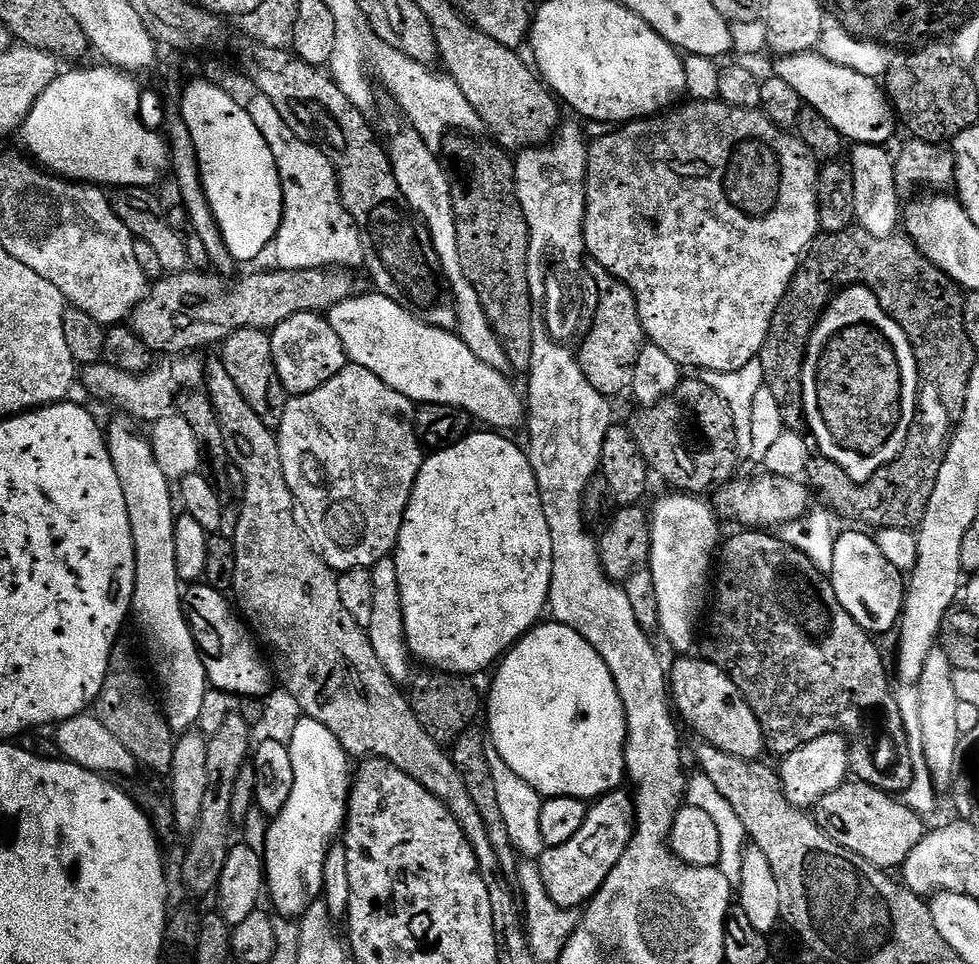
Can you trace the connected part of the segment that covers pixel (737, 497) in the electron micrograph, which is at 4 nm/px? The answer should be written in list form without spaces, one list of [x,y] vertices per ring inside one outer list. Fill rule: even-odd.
[[[761,474],[753,480],[733,478],[717,487],[714,495],[714,508],[725,521],[737,520],[740,526],[748,530],[768,530],[775,526],[783,526],[790,520],[795,520],[809,507],[807,483],[790,477],[780,477]]]

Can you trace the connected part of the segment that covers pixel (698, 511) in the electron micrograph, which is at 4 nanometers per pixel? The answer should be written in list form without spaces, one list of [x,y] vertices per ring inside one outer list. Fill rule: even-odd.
[[[672,495],[676,496],[662,497],[652,512],[650,508],[647,567],[654,578],[659,631],[664,631],[669,646],[677,648],[677,653],[688,654],[693,651],[692,643],[698,640],[696,623],[700,620],[700,611],[706,608],[714,557],[722,544],[721,521],[713,505],[709,501],[707,504],[699,495]]]

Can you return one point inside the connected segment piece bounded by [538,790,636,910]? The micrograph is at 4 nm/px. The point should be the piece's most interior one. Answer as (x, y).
(573, 872)

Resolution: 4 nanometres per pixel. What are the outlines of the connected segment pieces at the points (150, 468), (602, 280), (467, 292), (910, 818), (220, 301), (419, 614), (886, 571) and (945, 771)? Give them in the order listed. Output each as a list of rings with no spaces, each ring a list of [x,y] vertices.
[[[116,414],[109,419],[106,425],[106,439],[108,441],[108,453],[114,462],[114,470],[118,474],[118,482],[122,482],[122,494],[126,498],[126,510],[130,514],[130,530],[132,531],[134,546],[136,547],[136,586],[134,588],[134,594],[132,595],[131,615],[134,617],[134,620],[136,616],[136,624],[140,627],[141,634],[148,639],[148,648],[152,651],[153,658],[156,659],[156,672],[160,675],[160,688],[164,691],[164,700],[162,696],[163,714],[168,720],[168,724],[171,726],[173,733],[183,734],[193,731],[193,729],[199,725],[200,715],[202,714],[202,702],[210,689],[210,685],[208,683],[208,671],[204,665],[204,656],[200,649],[196,647],[196,637],[192,635],[192,626],[189,617],[186,615],[186,608],[184,612],[184,604],[180,601],[180,587],[182,587],[182,581],[178,574],[178,562],[174,555],[174,526],[176,525],[176,517],[178,515],[177,509],[172,509],[172,500],[174,504],[174,488],[170,483],[168,476],[162,474],[162,466],[158,466],[158,458],[154,458],[151,439],[149,439],[145,433],[143,436],[143,434],[140,433],[140,428],[141,425],[133,420],[131,416],[127,414]]]
[[[589,259],[586,267],[588,273],[596,279],[600,301],[596,307],[596,316],[592,319],[592,327],[579,345],[578,359],[582,374],[586,374],[586,382],[590,382],[590,386],[594,386],[594,390],[602,395],[615,398],[619,392],[627,393],[634,382],[638,354],[646,343],[644,327],[631,290],[621,280],[614,278],[614,274],[606,271],[598,261]]]
[[[392,110],[392,113],[378,124],[378,128],[383,135],[384,132],[388,135],[386,151],[388,157],[392,159],[392,173],[398,182],[398,190],[402,190],[408,205],[424,221],[434,242],[434,250],[440,259],[447,287],[451,288],[452,297],[456,300],[458,335],[462,338],[462,342],[466,342],[466,346],[470,346],[470,350],[474,350],[475,356],[482,358],[482,362],[486,362],[486,366],[507,369],[506,350],[502,350],[502,344],[498,342],[498,336],[494,334],[482,310],[482,302],[478,302],[478,290],[470,286],[470,278],[466,278],[460,265],[458,226],[452,201],[452,177],[448,175],[447,167],[442,163],[441,157],[420,137],[416,128],[406,122],[399,111]]]
[[[845,782],[838,790],[826,794],[826,798],[820,800],[818,808],[832,819],[832,824],[836,827],[834,835],[841,844],[846,846],[846,850],[854,850],[854,854],[866,858],[866,862],[870,862],[875,868],[899,869],[903,865],[904,859],[910,854],[910,850],[914,850],[914,846],[918,846],[918,842],[922,842],[926,831],[925,817],[921,813],[908,807],[903,799],[870,784]]]
[[[346,268],[271,271],[256,272],[236,285],[227,284],[223,275],[208,270],[165,275],[149,287],[144,301],[132,311],[130,327],[153,354],[169,352],[169,357],[176,358],[193,350],[204,350],[204,340],[219,346],[234,330],[271,330],[299,312],[326,314],[354,295],[353,273]]]
[[[479,430],[473,431],[466,438],[462,438],[462,442],[458,442],[454,446],[449,448],[441,448],[433,451],[431,455],[425,459],[422,467],[420,467],[420,473],[418,478],[414,482],[414,490],[412,491],[412,497],[410,502],[406,506],[406,514],[404,515],[404,521],[402,522],[402,530],[398,534],[398,542],[396,543],[396,550],[394,553],[394,559],[398,566],[398,586],[400,587],[400,593],[402,594],[402,610],[404,611],[404,629],[406,630],[406,638],[408,639],[408,651],[412,653],[413,657],[417,661],[425,660],[429,669],[437,672],[455,672],[457,676],[471,677],[472,672],[484,672],[488,667],[491,669],[493,665],[497,663],[503,657],[504,653],[516,643],[520,637],[525,636],[531,628],[536,627],[541,623],[543,614],[545,615],[548,608],[548,595],[550,594],[550,582],[552,581],[552,567],[554,566],[554,550],[552,549],[552,543],[550,542],[550,526],[546,526],[546,514],[542,510],[542,498],[540,497],[540,491],[538,490],[538,482],[534,478],[534,470],[530,466],[528,461],[528,453],[523,447],[520,448],[512,440],[507,440],[507,435],[501,434],[496,430]]]
[[[856,530],[860,532],[841,531],[836,538],[834,546],[834,562],[830,569],[830,579],[834,586],[834,594],[838,594],[838,602],[862,626],[869,634],[876,632],[888,632],[899,625],[901,617],[904,615],[904,598],[906,595],[905,577],[890,562],[886,562],[886,554],[876,545],[875,539],[867,531]]]
[[[934,650],[930,658],[926,658],[926,670],[918,682],[920,693],[920,725],[922,726],[923,763],[932,774],[932,783],[937,789],[948,790],[952,786],[952,778],[956,775],[956,755],[960,745],[961,734],[958,730],[956,711],[958,710],[958,694],[954,688],[954,669],[943,650]]]

